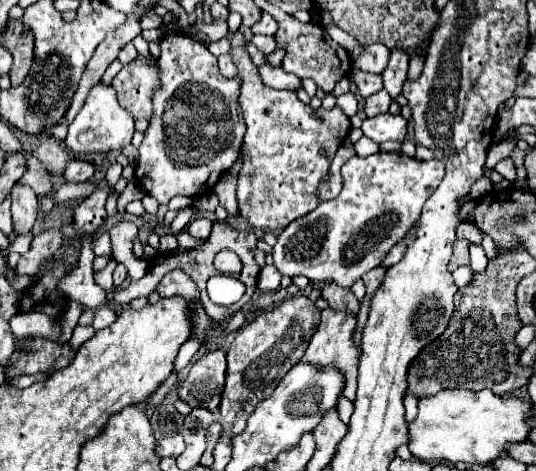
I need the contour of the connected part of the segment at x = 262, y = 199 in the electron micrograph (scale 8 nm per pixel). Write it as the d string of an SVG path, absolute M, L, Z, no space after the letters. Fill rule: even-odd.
M228 32L226 38L230 40L232 62L242 78L240 106L246 120L246 136L242 144L244 166L238 174L240 216L260 230L284 230L288 222L318 206L316 188L320 180L328 176L330 162L338 146L348 136L352 124L338 106L332 110L312 110L308 104L298 100L296 92L268 88L260 80L258 68L248 56L242 32Z

